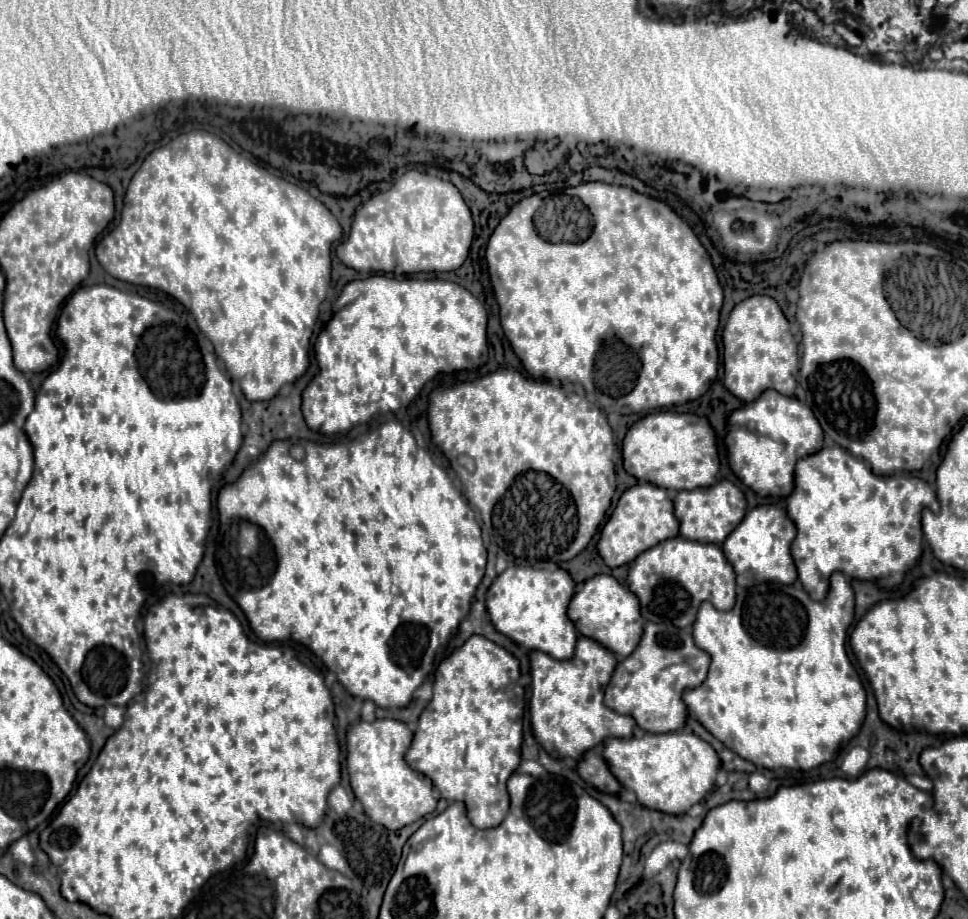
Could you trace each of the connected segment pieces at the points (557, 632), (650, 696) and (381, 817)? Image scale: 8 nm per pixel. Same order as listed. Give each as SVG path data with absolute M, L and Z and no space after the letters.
M509 566L489 586L485 594L485 606L487 606L487 614L491 622L501 634L509 636L511 640L515 640L517 644L529 650L539 648L541 652L547 652L549 656L555 656L557 660L569 660L575 652L575 642L577 642L577 630L567 618L567 606L573 594L575 594L575 584L563 568L557 568L555 572L551 572L551 570L535 570L529 566Z
M647 622L639 646L617 664L605 688L603 702L619 714L633 716L637 726L645 732L673 732L685 724L687 716L681 694L705 680L709 662L711 658L707 652L695 646L689 628Z
M389 718L375 722L361 720L347 730L347 768L351 790L361 802L365 814L389 830L399 830L431 814L437 806L431 780L411 770L403 758L411 740L413 732L407 724Z

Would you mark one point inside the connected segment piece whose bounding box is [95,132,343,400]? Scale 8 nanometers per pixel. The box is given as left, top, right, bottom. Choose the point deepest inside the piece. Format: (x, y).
(247, 252)

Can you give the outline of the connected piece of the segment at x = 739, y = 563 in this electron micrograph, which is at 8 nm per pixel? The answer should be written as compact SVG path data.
M773 504L757 506L747 512L747 516L739 522L735 532L723 540L721 548L727 556L727 562L735 570L735 580L743 588L751 588L759 582L781 582L781 584L793 584L797 580L797 570L791 558L791 542L795 538L795 526L787 518L787 512L783 508L777 508Z

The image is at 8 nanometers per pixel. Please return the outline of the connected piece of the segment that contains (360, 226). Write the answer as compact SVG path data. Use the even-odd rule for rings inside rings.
M419 170L405 172L387 192L375 192L353 214L347 240L335 246L337 258L359 272L451 272L469 256L473 218L459 190Z

